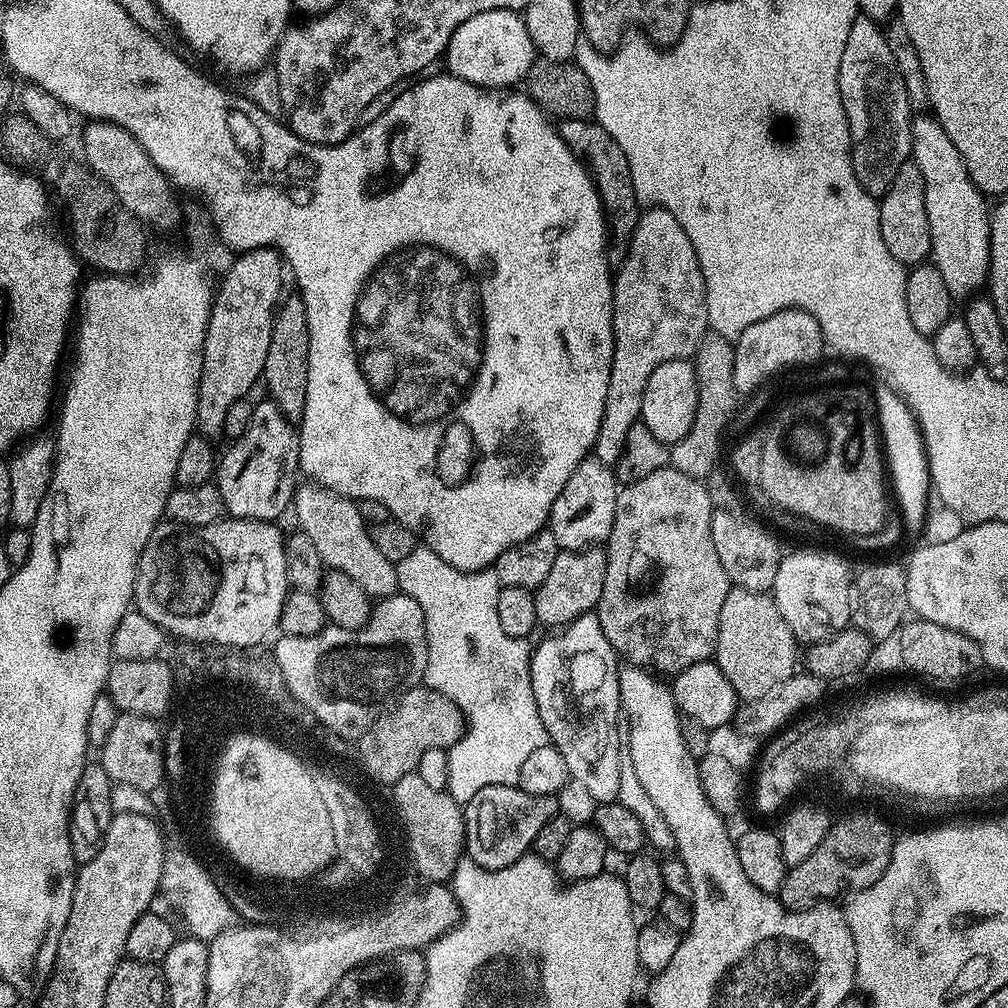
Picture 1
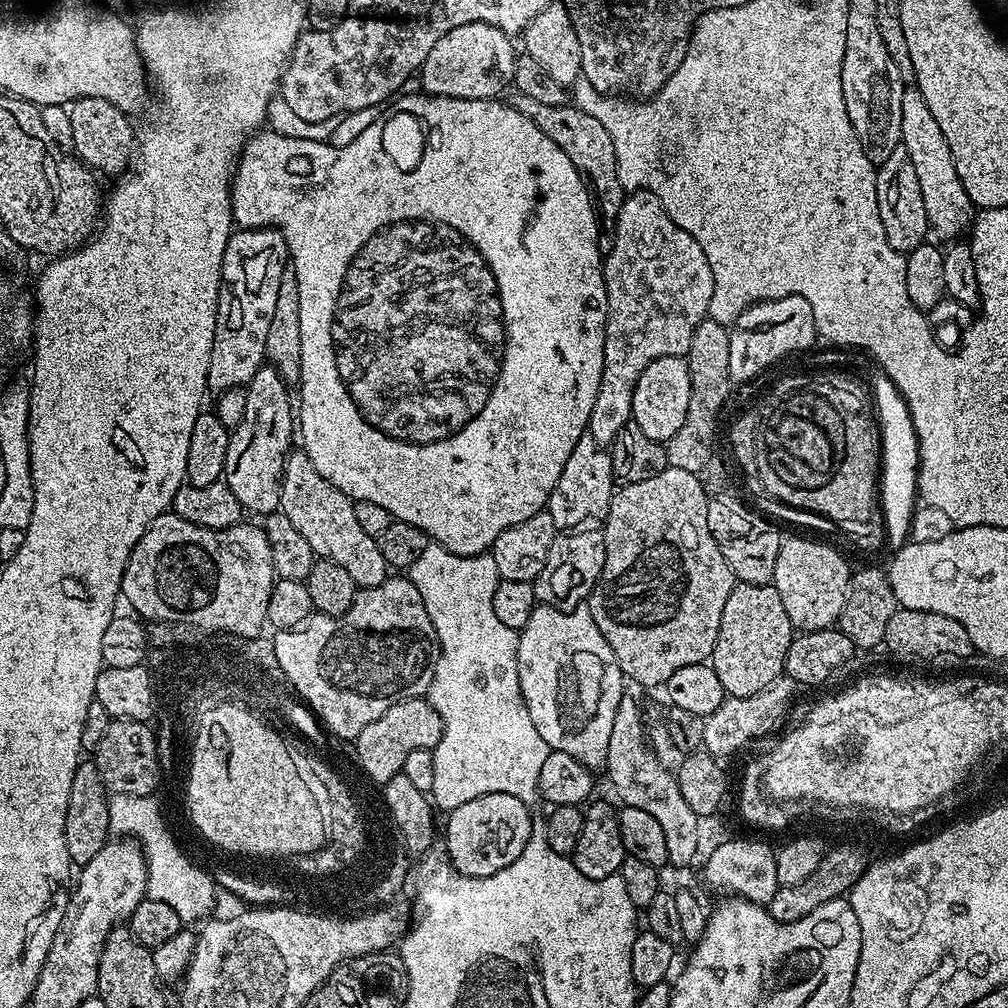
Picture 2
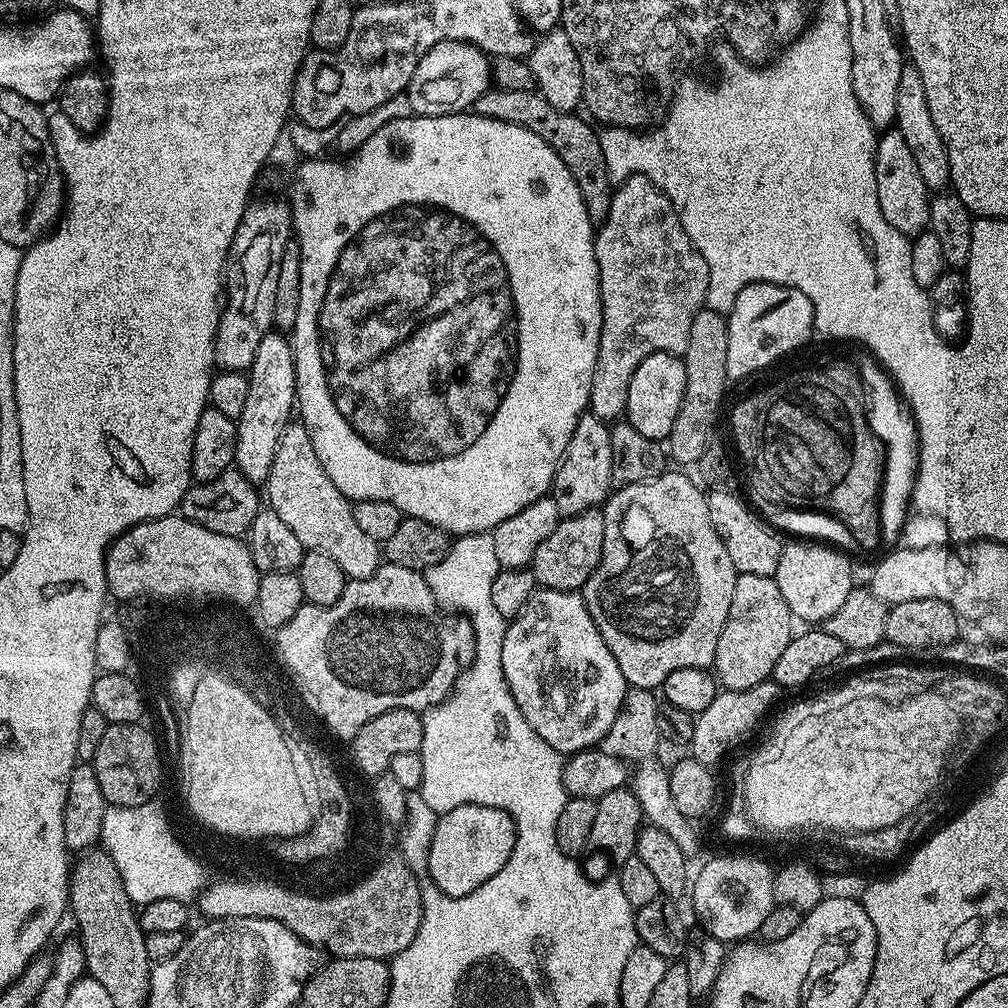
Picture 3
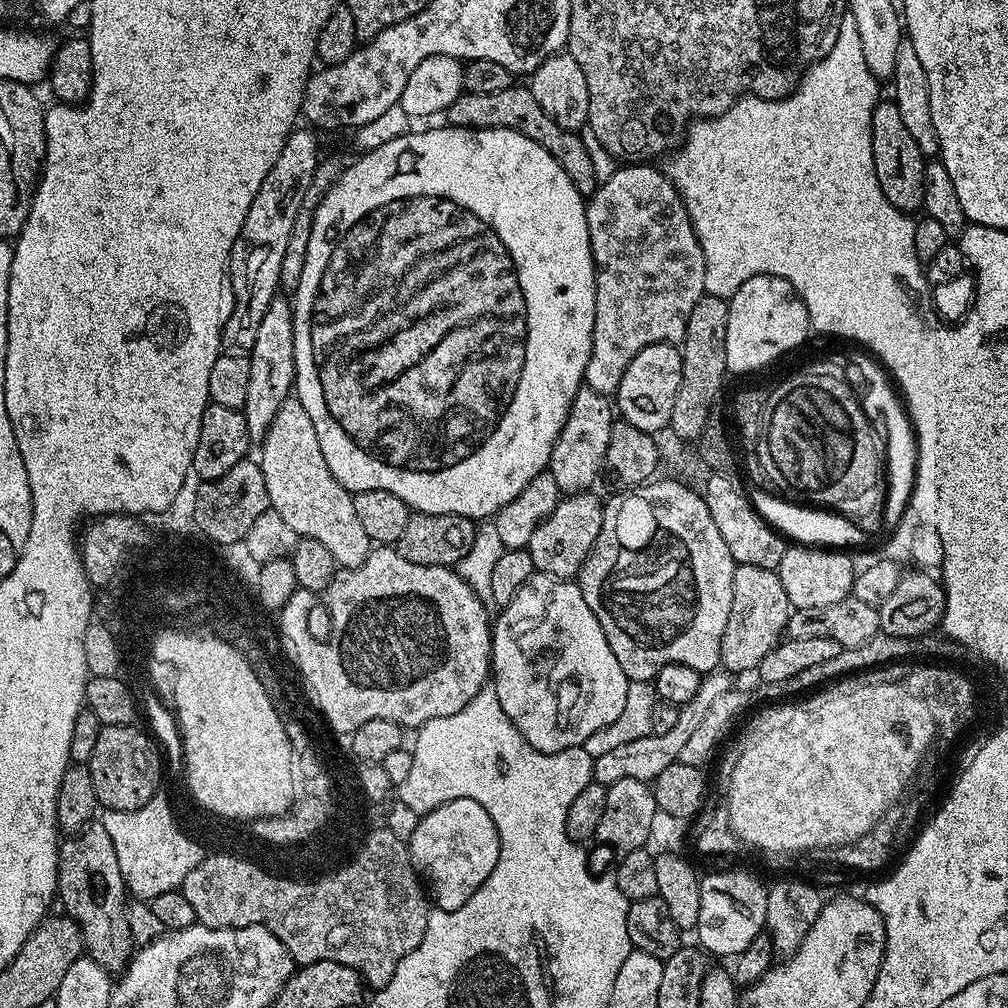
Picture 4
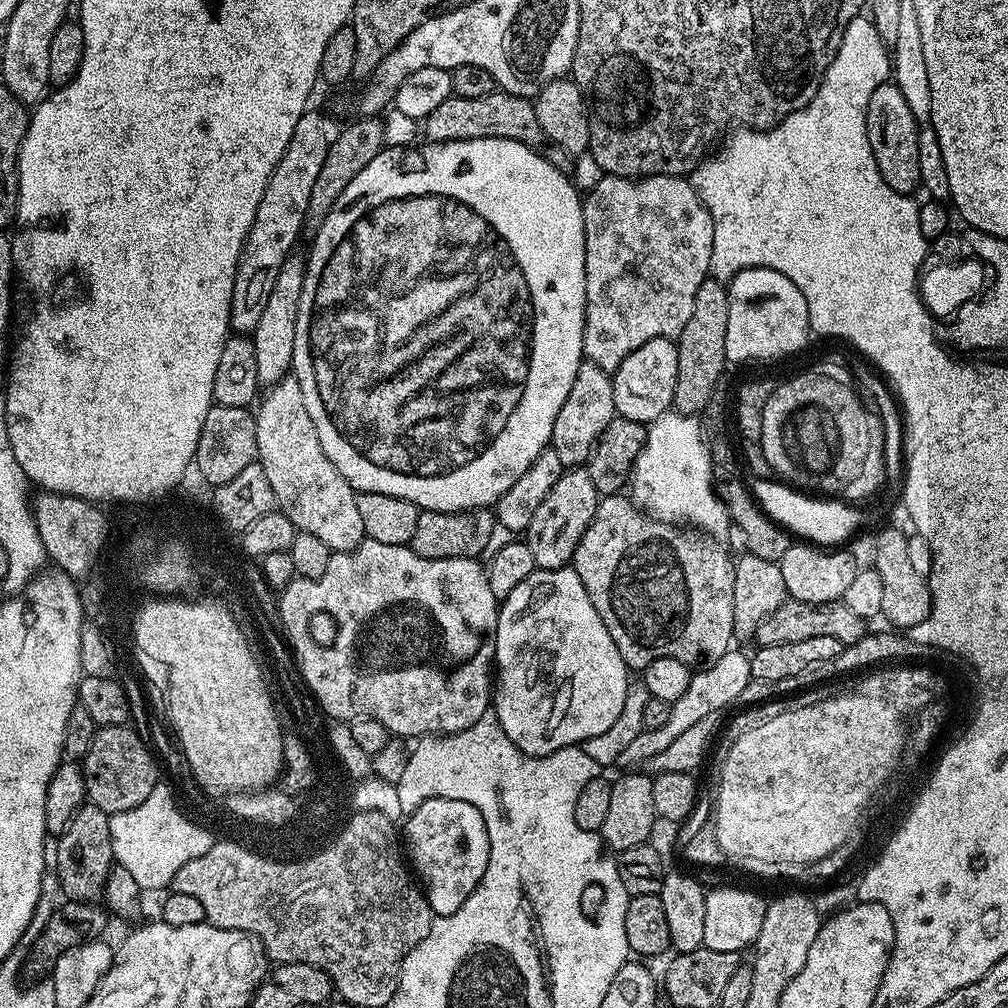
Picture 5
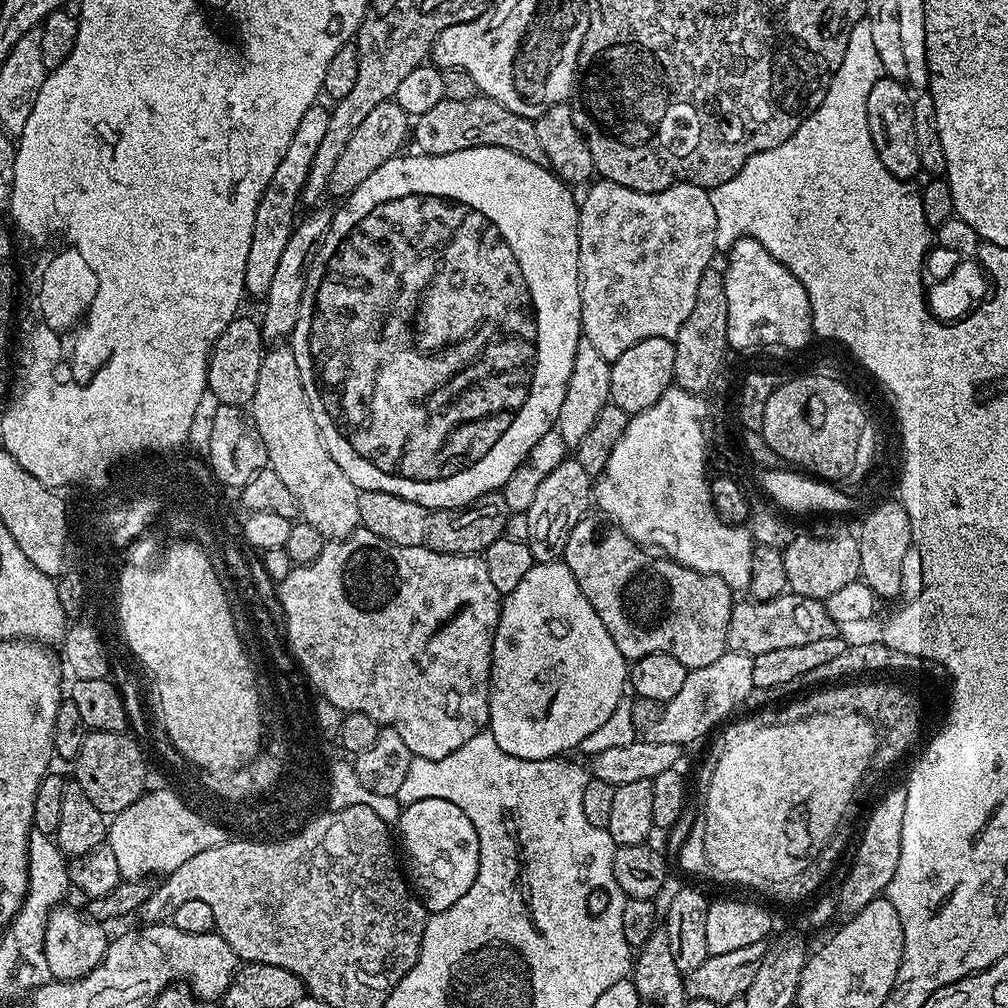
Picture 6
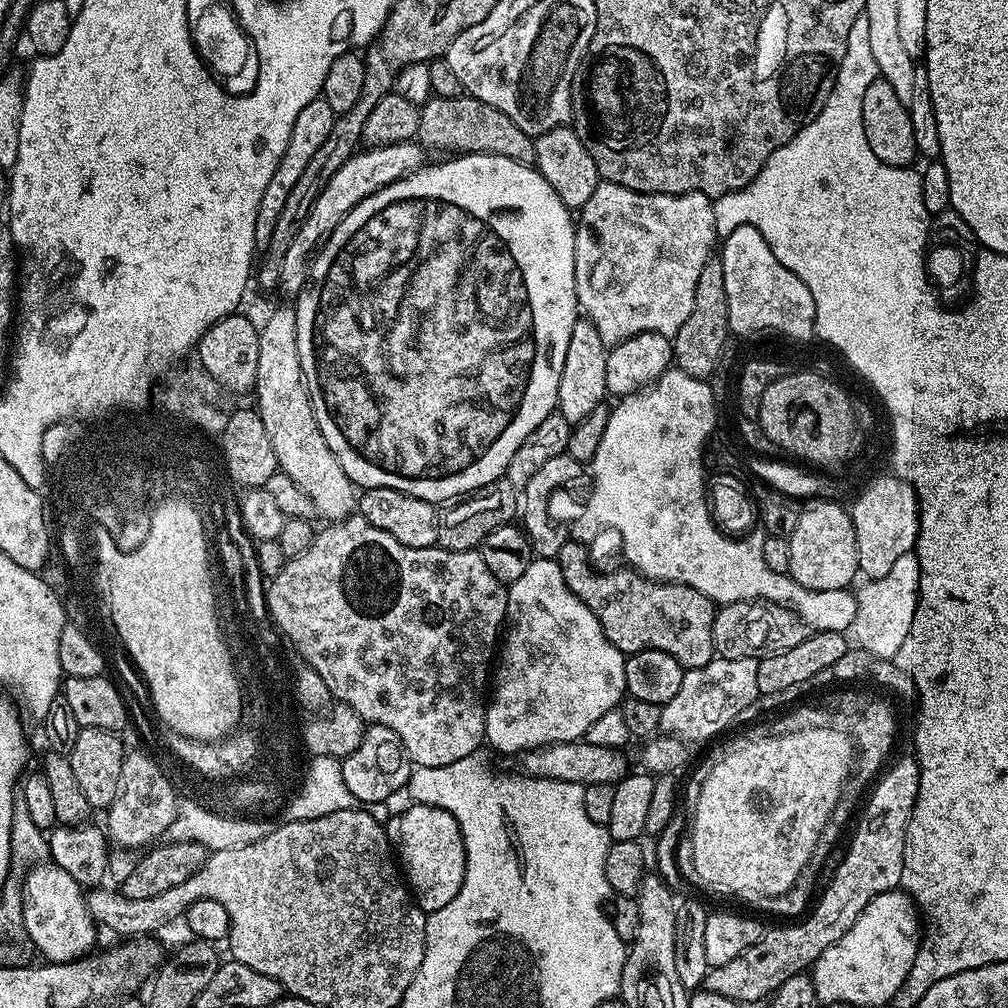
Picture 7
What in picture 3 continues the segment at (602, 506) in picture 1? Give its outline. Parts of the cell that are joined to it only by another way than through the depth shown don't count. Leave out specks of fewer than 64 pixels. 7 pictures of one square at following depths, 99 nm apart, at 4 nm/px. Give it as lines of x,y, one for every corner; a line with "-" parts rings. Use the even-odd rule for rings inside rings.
585,414
581,416
578,426
574,426
574,434
570,434
566,454
560,459
560,465
552,479
550,495
558,506
561,517
577,516
591,508
600,508
613,488
609,425
596,416

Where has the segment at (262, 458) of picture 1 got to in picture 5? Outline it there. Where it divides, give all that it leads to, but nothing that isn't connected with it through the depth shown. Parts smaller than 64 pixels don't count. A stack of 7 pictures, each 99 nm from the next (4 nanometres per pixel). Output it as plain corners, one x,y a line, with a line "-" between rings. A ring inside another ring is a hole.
289,254
286,262
270,286
270,298
266,298
266,307
262,310
262,319
250,333
254,346
254,359
258,366
258,378
261,385
277,384
283,376
289,375
294,358
294,330
298,330
298,306
302,302
302,286
306,282
308,261
303,255

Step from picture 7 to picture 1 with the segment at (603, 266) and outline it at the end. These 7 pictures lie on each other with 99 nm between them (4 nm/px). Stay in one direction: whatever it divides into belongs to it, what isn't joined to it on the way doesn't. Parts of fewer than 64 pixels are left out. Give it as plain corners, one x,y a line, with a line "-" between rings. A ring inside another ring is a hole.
661,208
641,211
638,226
628,243
628,256
615,269
612,281
612,329
614,358
610,386
606,386
606,410
598,430
594,455
616,465
626,446
630,426
640,420
642,394
650,374
671,360
692,360
702,338
709,335
706,282
698,254
678,226
678,218

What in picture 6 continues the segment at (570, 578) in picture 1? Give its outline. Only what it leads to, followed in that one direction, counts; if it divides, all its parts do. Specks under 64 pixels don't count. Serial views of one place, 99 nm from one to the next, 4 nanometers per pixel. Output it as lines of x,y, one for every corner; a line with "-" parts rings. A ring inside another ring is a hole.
565,458
555,470
550,470
534,494
534,502
530,502
527,510
528,539
530,554
537,564
545,564
551,560
559,560
566,550
566,542
570,538
570,530
585,519
584,512
590,508
594,496
594,480
582,470
582,466
574,458

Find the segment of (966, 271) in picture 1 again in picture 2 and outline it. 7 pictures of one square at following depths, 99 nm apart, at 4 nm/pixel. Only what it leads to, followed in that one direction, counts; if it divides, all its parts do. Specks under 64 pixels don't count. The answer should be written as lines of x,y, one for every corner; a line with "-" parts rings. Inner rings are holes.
915,86
905,87
902,94
900,142
918,173
918,186
922,186
922,203
926,206
931,231
935,235
937,232
940,236
952,236
948,238
959,237
956,236
959,232
967,233
974,220
974,205
970,202
970,194
966,194
962,187
958,170
954,170
954,154
950,154
950,142
946,142
946,134
942,134
934,114
930,114
930,106
926,106
926,98
922,98

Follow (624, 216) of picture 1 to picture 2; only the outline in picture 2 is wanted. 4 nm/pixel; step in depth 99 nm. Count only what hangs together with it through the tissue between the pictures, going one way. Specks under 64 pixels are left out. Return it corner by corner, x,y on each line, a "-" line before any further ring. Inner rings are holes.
513,95
510,103
517,108
526,118
530,118
540,127
542,134
554,138
566,158
574,162
574,166
580,171
581,176
586,178
588,190
592,194
593,201
598,205
598,212
608,222
615,222
620,213
620,205
626,199
626,193
622,182
618,182
618,162
614,154
614,142
610,138
610,130
594,118
594,114
586,114
578,106
571,103
559,104
558,106
546,106
546,102
538,102
535,98

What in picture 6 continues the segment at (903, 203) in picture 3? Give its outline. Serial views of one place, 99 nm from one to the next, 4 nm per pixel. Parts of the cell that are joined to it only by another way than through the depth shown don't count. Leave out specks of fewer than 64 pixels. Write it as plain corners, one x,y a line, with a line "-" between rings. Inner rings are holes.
881,75
874,82
874,90
868,92
866,118
868,119
868,139
876,151
876,159
882,162
894,178
912,182
916,175
921,175
918,158
918,141
914,135
913,97
908,96
909,89
901,81
891,80

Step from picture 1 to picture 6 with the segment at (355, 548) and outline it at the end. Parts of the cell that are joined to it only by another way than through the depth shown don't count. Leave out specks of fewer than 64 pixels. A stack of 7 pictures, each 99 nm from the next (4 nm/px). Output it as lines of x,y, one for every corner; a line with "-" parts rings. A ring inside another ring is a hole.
272,346
265,351
262,370
258,370
258,386
254,389
250,415
258,426
258,434
262,434
262,442
266,442
268,467
274,470
274,474
278,474
278,478
282,478
290,494
294,494
294,502
298,502
299,519
314,526
314,530
318,530
318,534
322,534
328,542
346,538
360,527
360,489
354,486
354,482
350,482
350,478
346,478
346,474
342,474
342,466
338,466
338,462
330,458
330,450
326,450
326,442
318,430
318,422
314,422
314,414
302,386
302,370
298,370
298,361
294,358
291,347

